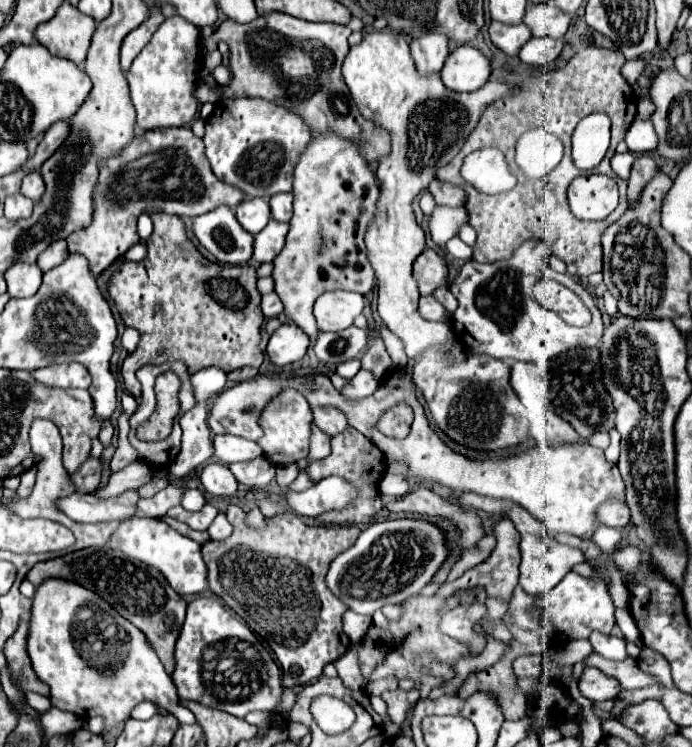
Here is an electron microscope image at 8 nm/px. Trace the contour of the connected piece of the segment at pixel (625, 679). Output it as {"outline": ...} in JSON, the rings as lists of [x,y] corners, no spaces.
{"outline":[[[589,654],[585,658],[585,666],[599,668],[607,676],[617,678],[621,682],[621,688],[627,688],[627,690],[645,688],[645,686],[651,686],[655,682],[655,676],[639,670],[637,660],[633,660],[633,658],[625,658],[625,660],[613,662],[613,660],[607,660],[607,658],[599,656],[599,654]]]}

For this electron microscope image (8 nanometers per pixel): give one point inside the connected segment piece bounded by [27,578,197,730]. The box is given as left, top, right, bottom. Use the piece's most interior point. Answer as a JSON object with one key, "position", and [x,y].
{"position":[96,663]}

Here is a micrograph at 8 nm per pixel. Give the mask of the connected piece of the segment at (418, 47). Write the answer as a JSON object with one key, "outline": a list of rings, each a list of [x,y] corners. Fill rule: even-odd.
{"outline":[[[429,32],[421,38],[411,40],[411,56],[421,76],[435,74],[443,68],[449,56],[449,38],[437,32]]]}

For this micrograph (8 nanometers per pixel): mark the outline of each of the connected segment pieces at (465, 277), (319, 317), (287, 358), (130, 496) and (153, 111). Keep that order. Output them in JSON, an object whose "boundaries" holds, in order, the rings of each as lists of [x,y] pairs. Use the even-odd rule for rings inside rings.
{"boundaries":[[[[527,240],[515,250],[513,258],[509,260],[501,260],[493,264],[479,264],[475,260],[469,260],[451,284],[451,290],[455,292],[455,298],[459,302],[455,314],[451,316],[451,328],[455,334],[465,336],[459,340],[477,354],[489,354],[493,358],[501,358],[509,362],[523,360],[541,366],[559,358],[559,354],[565,354],[567,350],[575,350],[579,346],[595,348],[605,328],[601,322],[601,312],[595,306],[595,300],[569,274],[553,272],[547,264],[547,256],[549,256],[547,246],[541,240]],[[543,276],[549,276],[561,282],[563,286],[569,286],[591,310],[593,322],[585,328],[573,328],[567,326],[559,318],[559,314],[543,308],[533,298],[531,292],[533,284]]],[[[331,290],[323,292],[315,302],[315,320],[321,332],[341,332],[353,324],[363,312],[365,298],[357,292]]],[[[281,324],[269,338],[267,356],[277,366],[287,366],[305,356],[309,348],[309,338],[295,324]]],[[[135,490],[123,492],[121,496],[99,500],[95,494],[71,494],[59,500],[59,510],[75,522],[105,522],[125,520],[135,516],[137,494]]],[[[171,16],[157,28],[149,44],[131,62],[125,78],[129,82],[139,128],[155,130],[163,126],[183,126],[195,118],[199,110],[199,100],[195,98],[201,64],[199,38],[197,26],[179,16]]]]}

